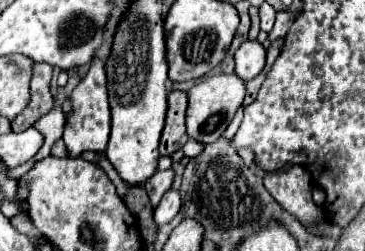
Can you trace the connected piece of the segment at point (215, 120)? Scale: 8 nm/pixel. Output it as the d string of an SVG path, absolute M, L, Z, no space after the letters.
M214 75L208 79L202 79L198 85L194 85L188 91L188 111L186 111L186 127L188 137L200 143L212 143L216 141L232 121L236 109L242 105L242 99L246 95L244 81L236 75Z

